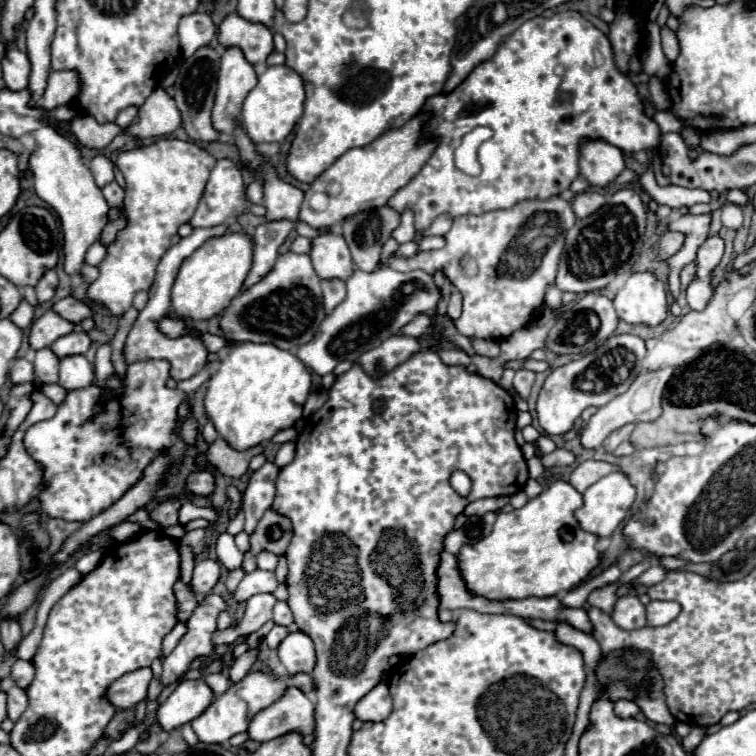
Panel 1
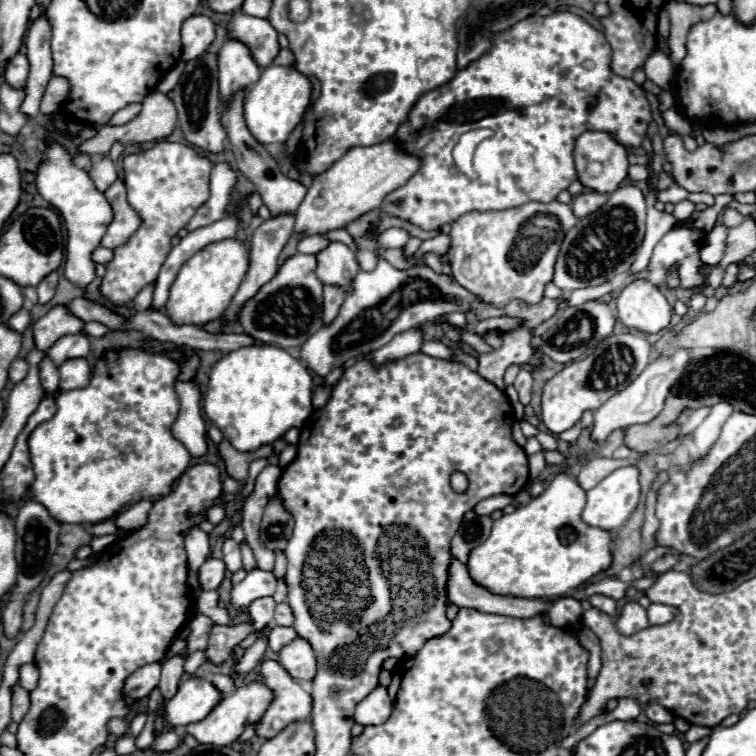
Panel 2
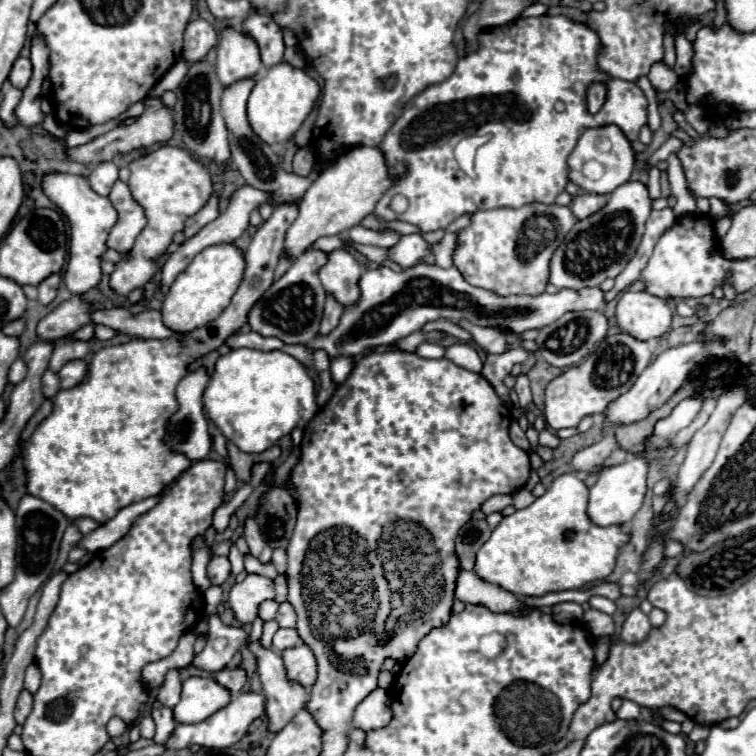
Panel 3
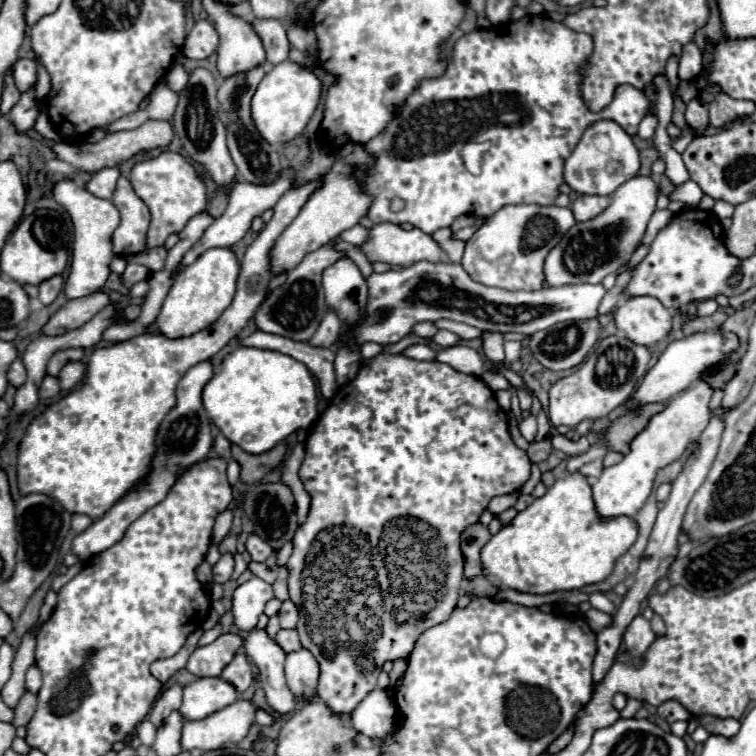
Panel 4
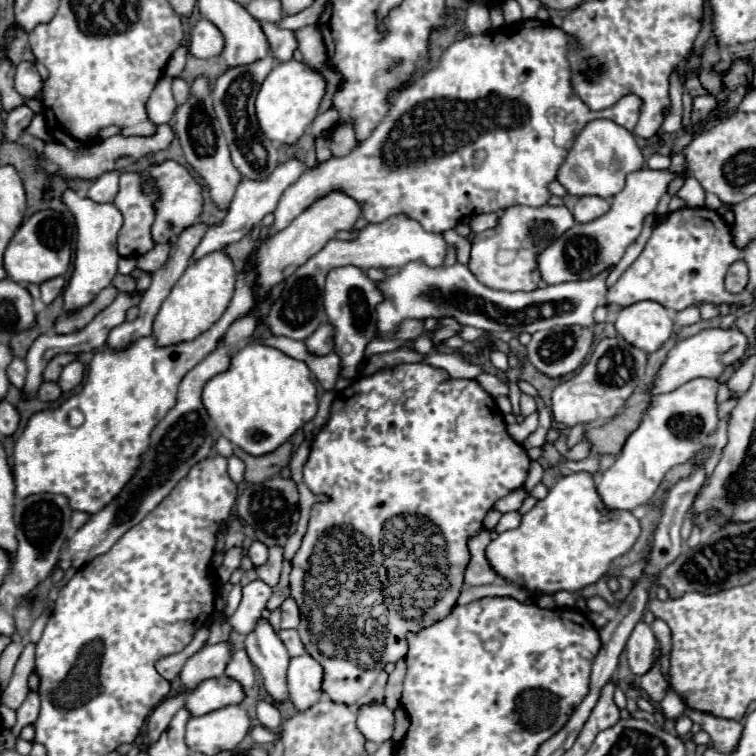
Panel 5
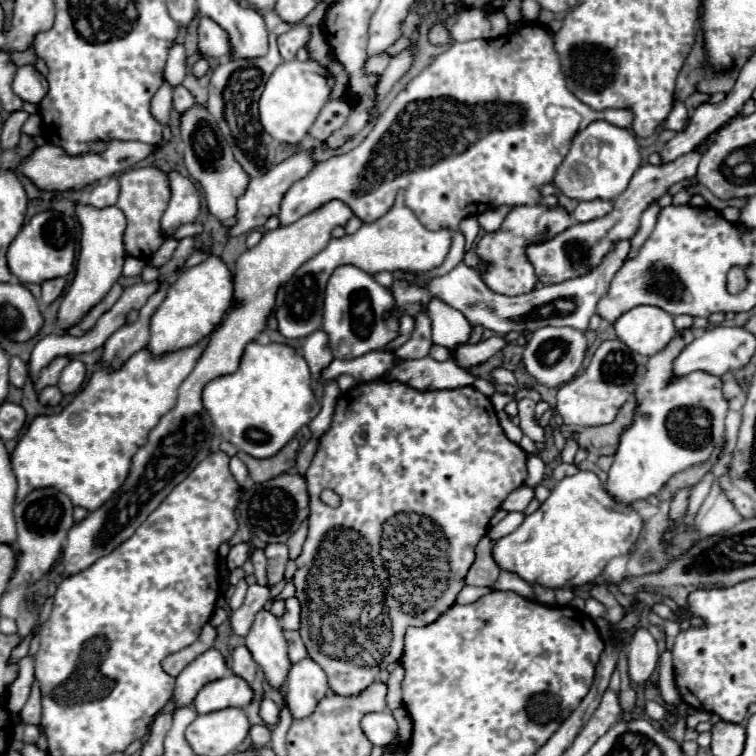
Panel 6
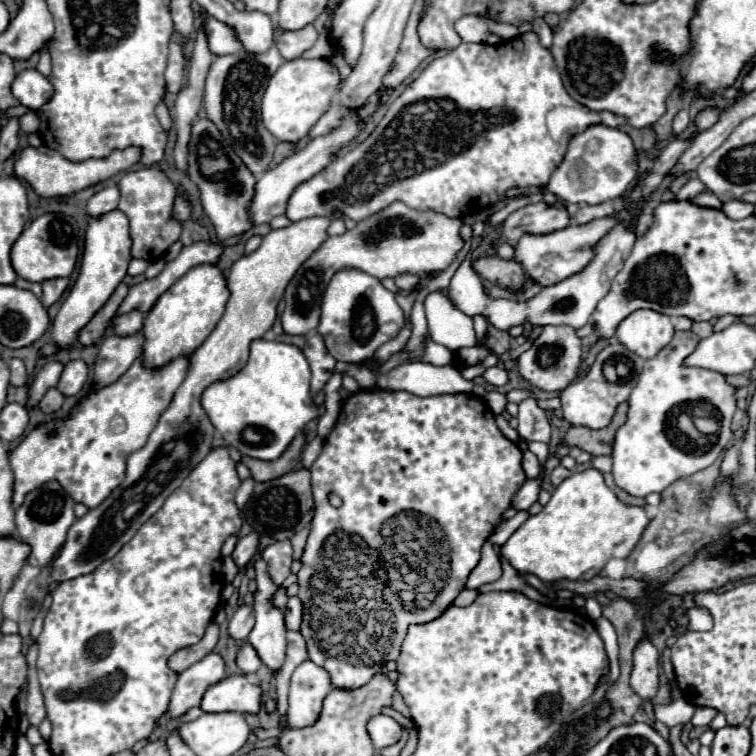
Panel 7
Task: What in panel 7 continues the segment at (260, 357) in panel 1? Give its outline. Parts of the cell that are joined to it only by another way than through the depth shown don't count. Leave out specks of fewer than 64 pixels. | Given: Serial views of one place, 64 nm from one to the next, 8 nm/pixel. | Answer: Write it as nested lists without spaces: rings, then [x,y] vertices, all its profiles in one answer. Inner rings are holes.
[[[262,338],[252,342],[248,364],[236,376],[204,390],[202,408],[228,446],[258,460],[280,458],[304,424],[320,416],[310,396],[310,366],[302,350]]]

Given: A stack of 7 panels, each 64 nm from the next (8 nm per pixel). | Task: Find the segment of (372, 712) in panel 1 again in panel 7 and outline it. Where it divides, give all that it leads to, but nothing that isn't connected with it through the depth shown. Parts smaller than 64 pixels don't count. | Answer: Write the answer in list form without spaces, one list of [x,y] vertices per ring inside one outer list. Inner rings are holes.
[[[380,714],[368,722],[368,734],[374,742],[374,748],[380,750],[396,744],[402,738],[402,726],[394,718]]]

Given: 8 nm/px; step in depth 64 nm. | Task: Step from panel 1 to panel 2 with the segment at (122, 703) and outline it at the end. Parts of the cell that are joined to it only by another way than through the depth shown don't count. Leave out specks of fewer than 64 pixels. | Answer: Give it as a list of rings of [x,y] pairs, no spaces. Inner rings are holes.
[[[152,662],[152,664],[146,664],[142,668],[138,668],[128,680],[126,680],[126,686],[124,686],[124,692],[126,692],[126,700],[128,704],[148,696],[160,682],[160,668],[164,664],[162,662]]]

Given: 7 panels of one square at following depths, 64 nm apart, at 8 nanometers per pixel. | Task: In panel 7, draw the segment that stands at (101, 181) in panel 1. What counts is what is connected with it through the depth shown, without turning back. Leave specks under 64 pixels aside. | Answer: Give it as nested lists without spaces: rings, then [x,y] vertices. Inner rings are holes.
[[[106,186],[104,190],[96,192],[88,204],[86,204],[86,214],[88,216],[104,216],[104,212],[112,212],[118,208],[120,192],[118,186]]]

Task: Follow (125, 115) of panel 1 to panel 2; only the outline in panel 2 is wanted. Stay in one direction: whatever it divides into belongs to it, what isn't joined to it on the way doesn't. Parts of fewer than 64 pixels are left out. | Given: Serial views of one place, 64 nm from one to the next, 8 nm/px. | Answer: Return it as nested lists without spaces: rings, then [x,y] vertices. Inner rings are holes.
[[[132,103],[118,111],[109,121],[113,125],[124,125],[134,119],[141,111],[142,104]]]

